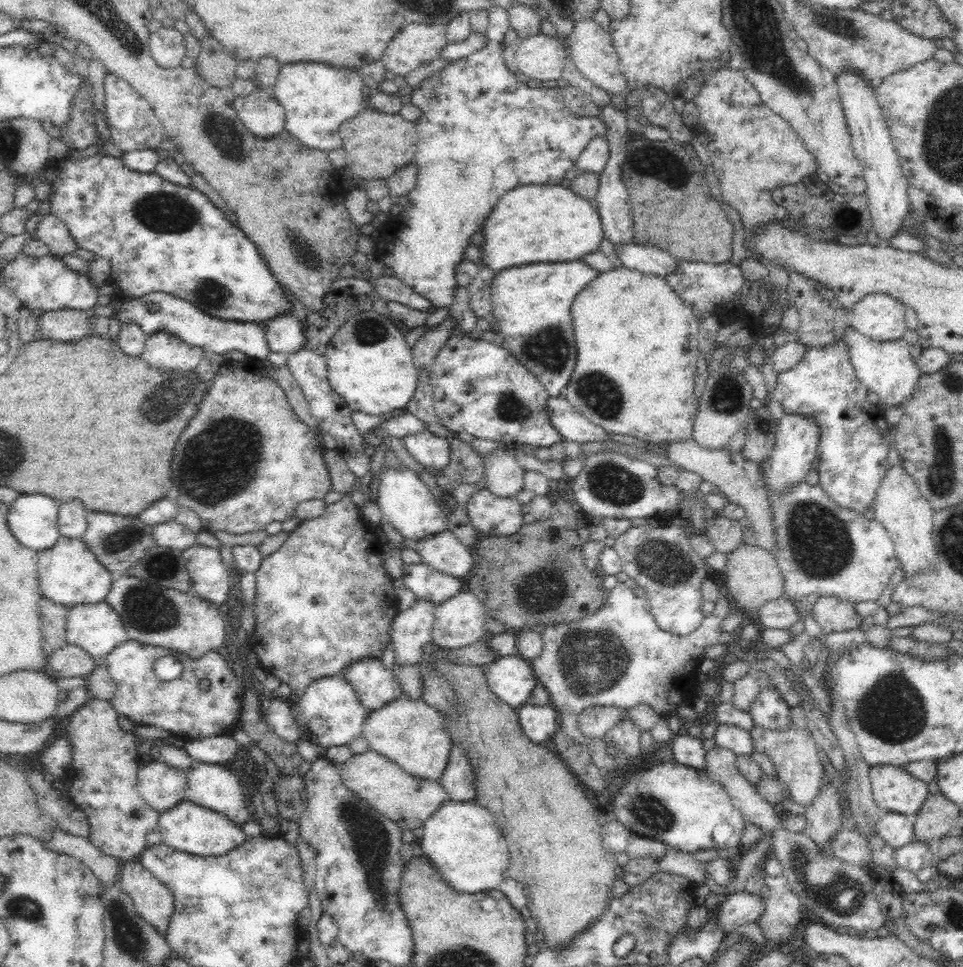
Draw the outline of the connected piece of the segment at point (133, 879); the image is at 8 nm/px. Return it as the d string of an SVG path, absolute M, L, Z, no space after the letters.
M140 861L119 867L119 887L131 898L135 911L165 935L174 912L174 895Z

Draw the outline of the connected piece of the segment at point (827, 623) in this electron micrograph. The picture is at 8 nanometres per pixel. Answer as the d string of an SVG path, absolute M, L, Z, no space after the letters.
M832 596L819 597L811 608L816 622L831 632L858 628L863 621L863 618L856 613L854 604Z

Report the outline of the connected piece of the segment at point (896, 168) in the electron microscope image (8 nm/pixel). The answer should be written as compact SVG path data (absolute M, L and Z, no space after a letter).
M840 71L834 77L851 136L851 147L864 169L862 175L866 183L865 193L869 198L870 230L876 232L881 244L888 246L889 240L901 230L902 221L909 213L909 200L906 193L908 181L902 174L902 167L893 147L885 117L877 103L874 87L858 73Z

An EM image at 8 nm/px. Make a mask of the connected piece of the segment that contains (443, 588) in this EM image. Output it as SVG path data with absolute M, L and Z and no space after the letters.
M404 563L404 584L414 592L416 599L428 600L435 606L443 604L456 596L458 591L465 587L465 583L458 577L440 572L424 563Z

